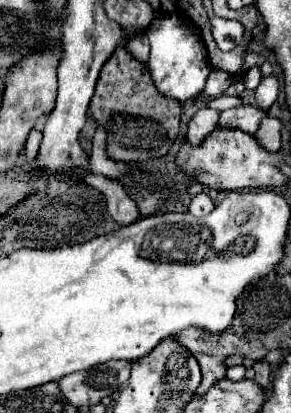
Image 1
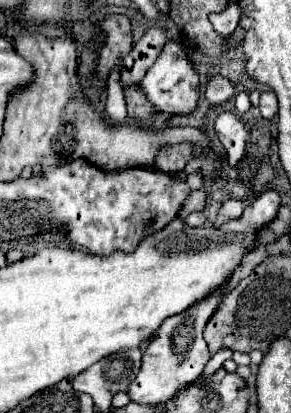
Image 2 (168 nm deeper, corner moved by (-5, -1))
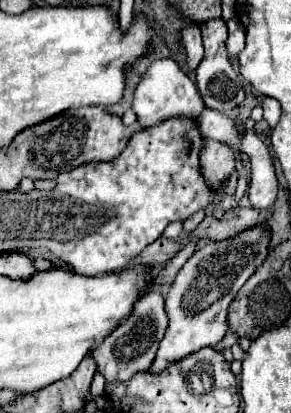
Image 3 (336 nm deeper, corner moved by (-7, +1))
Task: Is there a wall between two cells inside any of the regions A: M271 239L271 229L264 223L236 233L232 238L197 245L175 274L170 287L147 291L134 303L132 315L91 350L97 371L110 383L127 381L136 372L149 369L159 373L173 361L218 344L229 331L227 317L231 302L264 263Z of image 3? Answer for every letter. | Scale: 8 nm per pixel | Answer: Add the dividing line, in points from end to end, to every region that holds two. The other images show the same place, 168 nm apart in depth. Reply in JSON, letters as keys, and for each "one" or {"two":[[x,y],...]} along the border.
{"A":{"two":[[164,290],[164,309],[168,323],[163,336],[159,340],[155,357],[149,368]]}}

